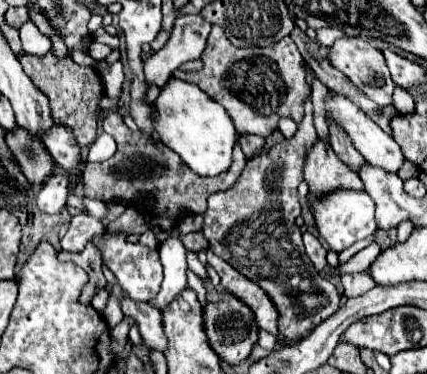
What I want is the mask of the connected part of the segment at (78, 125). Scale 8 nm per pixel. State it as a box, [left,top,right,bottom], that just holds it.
[19,50,105,148]

